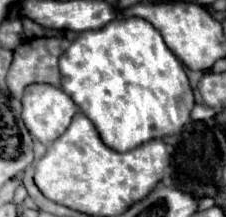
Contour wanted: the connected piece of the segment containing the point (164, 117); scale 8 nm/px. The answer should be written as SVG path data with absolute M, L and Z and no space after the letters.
M115 19L103 29L81 33L71 43L71 47L59 57L59 69L63 91L93 121L101 141L119 153L131 151L151 139L163 139L167 135L173 135L181 131L181 127L191 119L189 113L195 101L183 65L167 49L159 31L145 19Z

